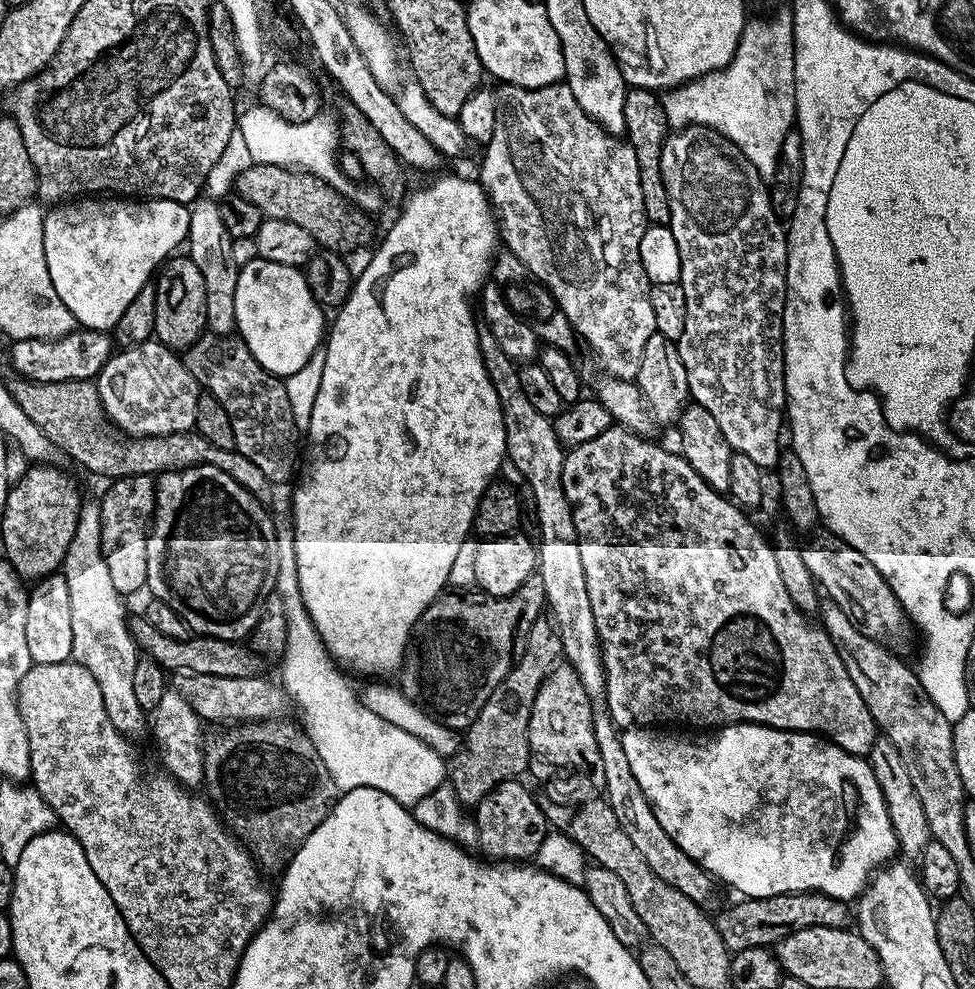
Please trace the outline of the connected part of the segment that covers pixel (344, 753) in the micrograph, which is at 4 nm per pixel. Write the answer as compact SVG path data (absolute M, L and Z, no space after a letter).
M286 510L275 513L273 524L278 556L274 590L282 598L287 630L286 646L279 661L281 668L278 682L287 699L298 704L304 720L302 726L325 763L326 770L334 778L337 789L342 792L358 788L382 790L404 807L411 807L416 824L446 837L466 850L473 849L478 845L476 821L469 815L465 816L465 809L457 800L452 787L444 784L448 776L445 757L426 746L421 739L383 721L362 706L357 691L354 688L352 690L343 676L345 673L329 655L302 602L291 513Z

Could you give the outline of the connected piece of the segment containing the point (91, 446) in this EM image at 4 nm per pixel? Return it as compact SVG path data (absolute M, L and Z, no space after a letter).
M12 378L12 380L9 379L7 381L7 386L14 398L14 402L18 402L18 406L22 406L22 411L26 413L26 418L30 418L30 422L34 422L34 426L38 426L38 430L42 430L42 434L46 434L46 438L50 438L50 442L54 442L57 453L64 455L65 452L74 463L81 464L86 471L93 472L96 476L108 476L107 478L119 478L122 476L155 477L162 472L177 472L183 468L193 468L203 464L206 466L218 466L218 470L230 474L230 478L234 478L234 482L238 482L238 486L246 489L261 504L265 506L271 505L274 486L266 478L266 474L262 474L262 470L258 470L258 466L254 466L254 462L250 462L250 458L246 458L241 452L236 451L235 448L217 448L213 442L208 442L206 438L200 436L195 430L191 432L175 432L165 436L142 436L125 440L121 439L119 435L116 435L117 437L112 436L113 429L104 414L104 407L100 402L100 395L96 385L91 380L34 382L23 378Z

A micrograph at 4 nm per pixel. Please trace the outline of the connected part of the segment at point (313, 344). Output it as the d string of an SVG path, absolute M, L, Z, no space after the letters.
M260 257L239 267L237 289L234 290L234 314L237 333L247 344L247 348L259 364L278 377L289 376L300 370L315 357L326 334L325 311L317 303L303 271L278 262L267 262Z

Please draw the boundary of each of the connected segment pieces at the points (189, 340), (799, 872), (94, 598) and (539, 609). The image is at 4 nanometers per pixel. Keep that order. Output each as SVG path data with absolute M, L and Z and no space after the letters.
M176 254L164 261L154 283L156 286L155 339L170 349L187 350L206 332L206 282L202 282L202 273L187 255Z
M725 724L707 734L696 735L700 737L683 736L680 732L683 731L657 730L652 726L630 728L621 735L622 750L626 750L630 770L634 770L634 778L638 778L642 794L646 794L658 822L662 822L662 830L666 830L666 834L670 834L676 845L705 872L717 881L725 880L730 887L737 888L741 897L781 896L787 892L821 892L833 896L836 900L852 902L867 888L873 873L881 866L887 865L895 857L892 855L897 855L894 826L890 826L878 778L874 778L874 770L865 757L850 754L819 734L787 732L781 728L768 728L764 724Z
M85 503L80 510L78 526L62 565L66 586L70 589L70 630L74 630L72 660L86 666L102 690L102 702L110 722L125 736L133 738L146 728L146 713L134 695L134 666L138 659L136 641L128 629L129 617L124 616L125 597L110 582L106 562L102 558L102 524L99 503Z
M534 574L509 596L459 596L451 590L437 596L435 602L418 618L412 630L411 641L404 653L404 663L398 673L398 688L409 700L424 709L432 719L453 730L467 730L478 718L482 706L494 692L494 688L516 664L524 652L524 644L536 619L546 608L546 590L542 578Z

